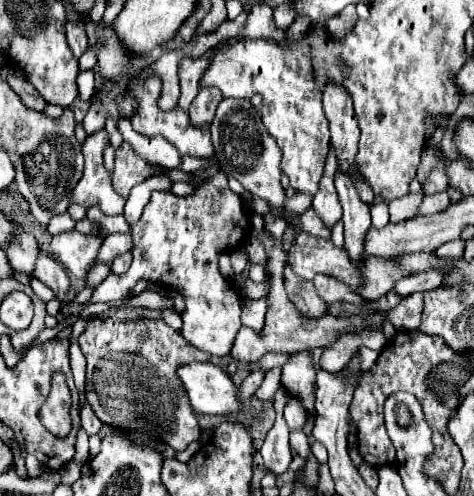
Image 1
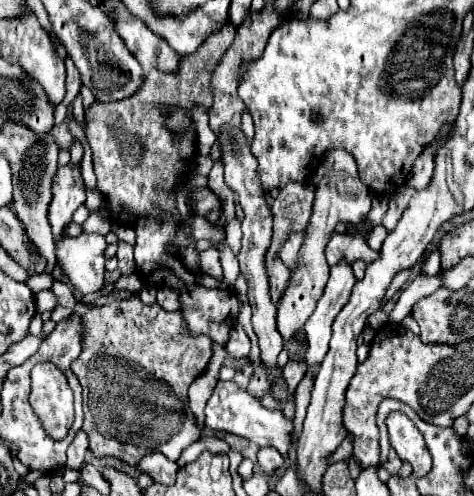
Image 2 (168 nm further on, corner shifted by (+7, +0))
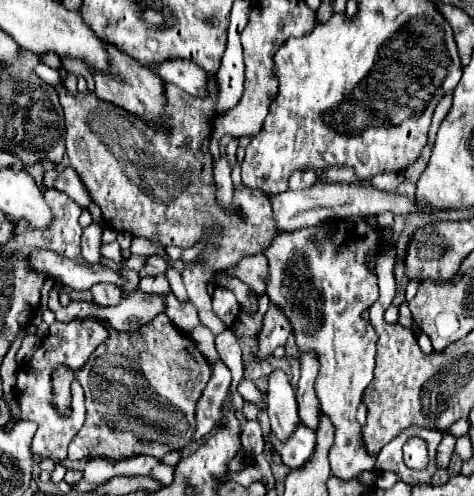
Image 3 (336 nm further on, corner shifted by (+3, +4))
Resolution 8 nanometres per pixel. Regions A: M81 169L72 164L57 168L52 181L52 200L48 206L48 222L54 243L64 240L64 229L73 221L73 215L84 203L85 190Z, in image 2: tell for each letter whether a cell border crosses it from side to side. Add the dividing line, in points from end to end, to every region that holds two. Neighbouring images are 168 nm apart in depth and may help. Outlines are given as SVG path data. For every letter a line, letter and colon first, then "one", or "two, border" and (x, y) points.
A: one

